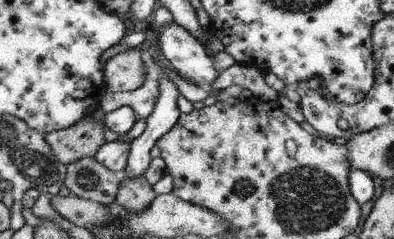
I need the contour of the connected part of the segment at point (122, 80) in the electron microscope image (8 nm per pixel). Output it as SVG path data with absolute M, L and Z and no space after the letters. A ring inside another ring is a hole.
M137 47L113 56L105 64L105 70L108 92L129 92L146 81L146 66Z

